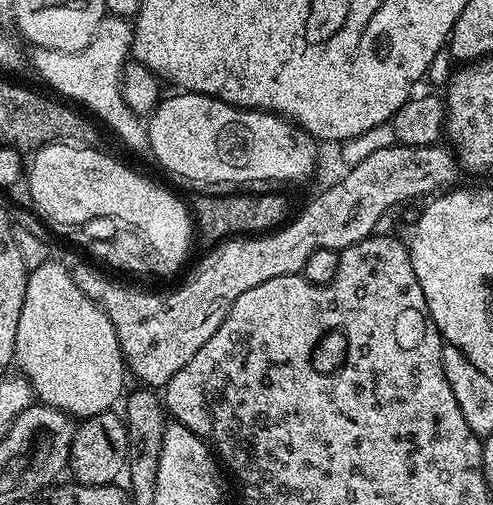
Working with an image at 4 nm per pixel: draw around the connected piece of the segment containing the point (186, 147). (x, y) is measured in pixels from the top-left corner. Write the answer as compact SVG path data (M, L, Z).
M183 91L178 96L167 95L159 99L154 111L149 113L148 123L146 124L146 136L148 139L148 152L158 159L158 164L166 172L171 172L174 176L183 176L186 180L195 180L198 184L234 184L230 186L254 186L257 180L275 180L278 184L294 184L297 180L308 181L315 175L317 166L317 154L319 150L319 141L309 136L299 124L293 124L284 116L277 116L275 112L260 112L256 108L237 108L228 102L218 100L215 96L205 96L199 92Z

